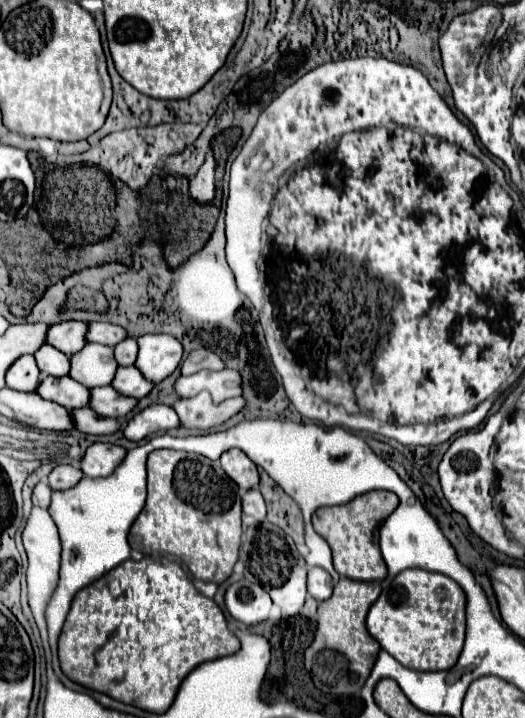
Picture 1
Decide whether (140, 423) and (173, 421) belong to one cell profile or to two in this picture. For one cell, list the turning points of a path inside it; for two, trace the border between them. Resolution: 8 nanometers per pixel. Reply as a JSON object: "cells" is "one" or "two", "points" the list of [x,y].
{"cells":"one","points":[[156,420]]}

